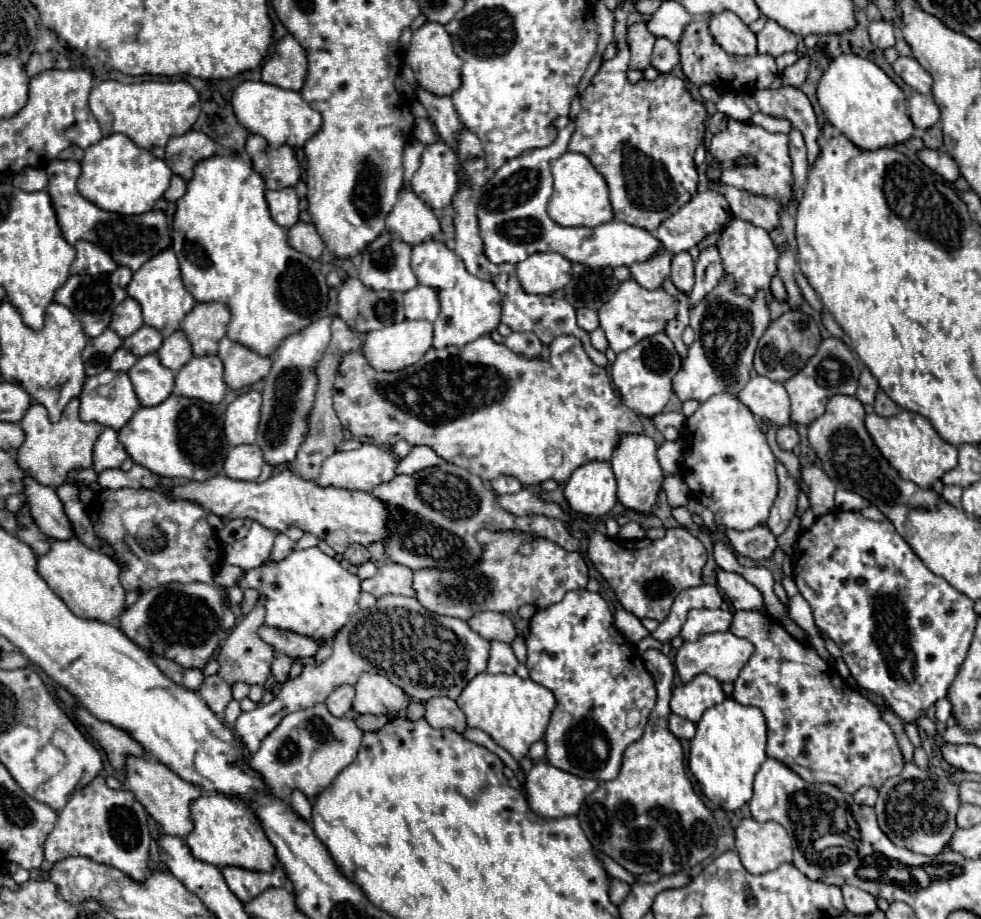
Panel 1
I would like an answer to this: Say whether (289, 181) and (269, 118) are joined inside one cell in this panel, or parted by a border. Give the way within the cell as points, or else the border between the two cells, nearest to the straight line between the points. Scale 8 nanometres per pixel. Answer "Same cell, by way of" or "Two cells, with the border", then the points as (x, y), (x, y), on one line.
Two cells, with the border (251, 134), (265, 138), (267, 145), (272, 148), (278, 149), (280, 146), (288, 145), (291, 146), (291, 149), (297, 151)

